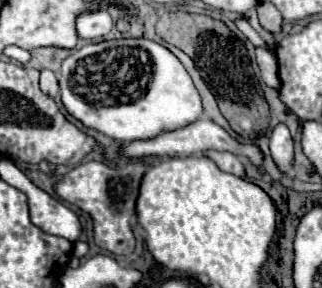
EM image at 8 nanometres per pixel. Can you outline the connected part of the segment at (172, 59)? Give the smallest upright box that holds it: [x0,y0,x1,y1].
[59,39,203,141]

